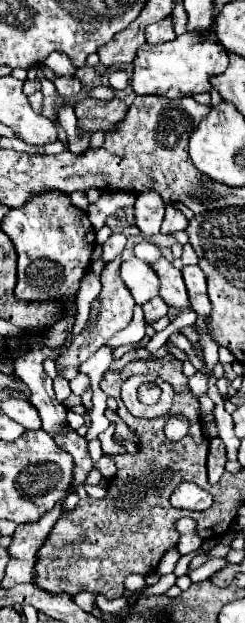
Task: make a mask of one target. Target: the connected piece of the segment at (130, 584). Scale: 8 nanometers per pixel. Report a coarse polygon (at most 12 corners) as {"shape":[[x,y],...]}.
{"shape":[[129,575],[125,588],[134,593],[145,587],[145,577]]}

